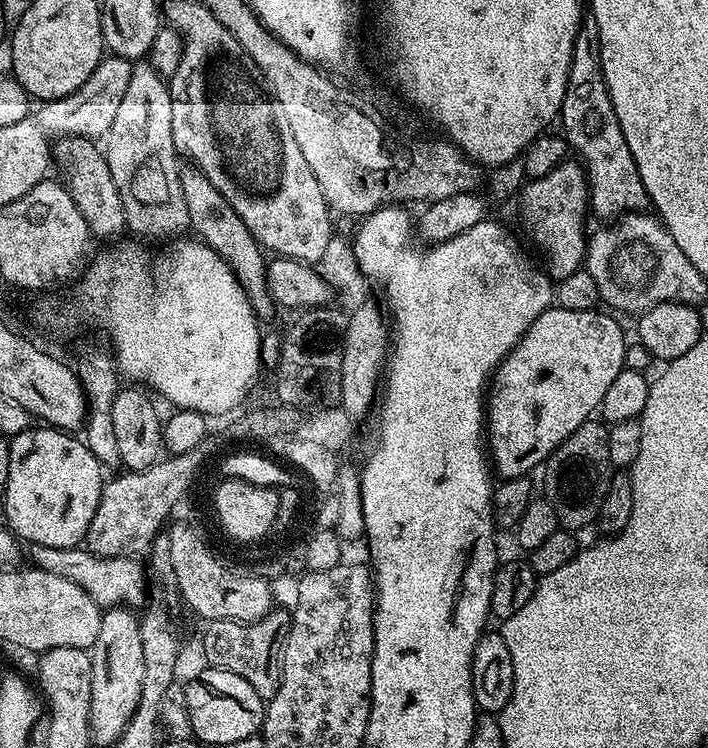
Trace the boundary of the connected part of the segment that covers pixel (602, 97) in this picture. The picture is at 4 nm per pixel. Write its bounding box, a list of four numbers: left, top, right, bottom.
[558,18,649,222]

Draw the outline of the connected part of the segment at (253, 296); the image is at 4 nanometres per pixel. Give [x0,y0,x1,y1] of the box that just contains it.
[180,166,278,326]

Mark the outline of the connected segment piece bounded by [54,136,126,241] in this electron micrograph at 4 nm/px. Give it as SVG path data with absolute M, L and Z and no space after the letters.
M66 136L55 141L55 163L64 167L68 175L66 187L74 198L74 206L82 210L82 218L90 226L93 237L102 236L106 240L115 241L121 231L125 231L124 211L122 198L118 198L118 186L114 186L114 174L110 174L110 166L106 162L103 151L98 147L95 139L87 136Z

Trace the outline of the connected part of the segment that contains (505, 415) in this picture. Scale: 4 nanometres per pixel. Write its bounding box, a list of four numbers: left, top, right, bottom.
[486,306,624,477]

